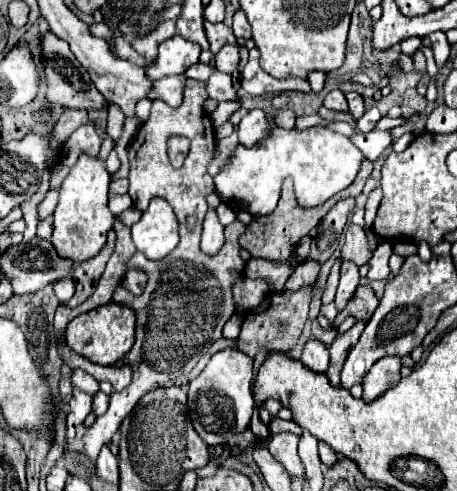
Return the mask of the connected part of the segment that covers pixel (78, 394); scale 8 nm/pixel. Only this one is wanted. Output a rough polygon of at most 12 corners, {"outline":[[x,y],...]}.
{"outline":[[73,390],[67,410],[67,442],[91,412],[91,396]]}

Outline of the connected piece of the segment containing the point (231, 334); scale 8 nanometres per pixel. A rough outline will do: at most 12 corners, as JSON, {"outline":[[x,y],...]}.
{"outline":[[234,314],[223,328],[223,337],[239,336],[242,314]]}

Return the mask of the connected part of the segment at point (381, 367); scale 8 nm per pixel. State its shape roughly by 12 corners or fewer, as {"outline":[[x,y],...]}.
{"outline":[[401,358],[375,362],[361,382],[363,402],[373,402],[401,378]]}

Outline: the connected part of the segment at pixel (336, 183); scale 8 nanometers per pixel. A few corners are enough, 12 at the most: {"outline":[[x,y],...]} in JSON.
{"outline":[[319,124],[237,144],[225,204],[263,216],[285,178],[313,208],[355,180],[363,152]]}

